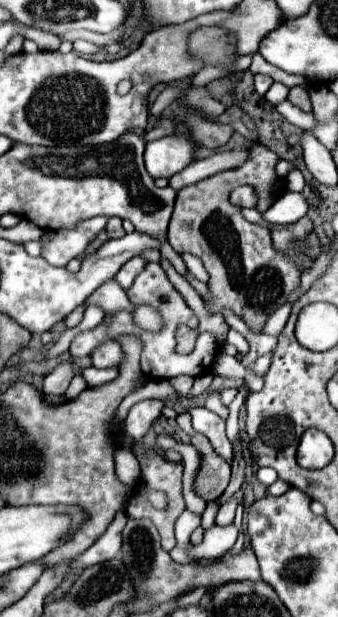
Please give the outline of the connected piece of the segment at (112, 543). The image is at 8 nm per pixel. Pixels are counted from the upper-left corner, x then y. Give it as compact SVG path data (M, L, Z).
M119 511L113 519L113 523L105 529L105 535L101 535L85 553L81 553L69 567L75 567L75 569L85 569L89 565L95 565L95 563L103 563L103 561L109 561L113 559L119 551L121 551L121 531L127 523L127 515L123 511Z

